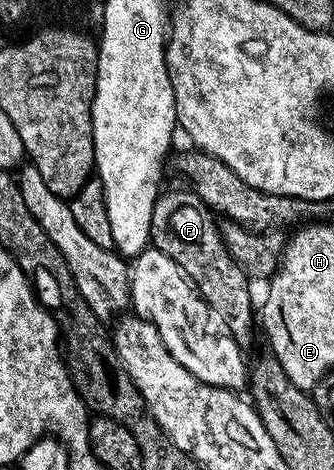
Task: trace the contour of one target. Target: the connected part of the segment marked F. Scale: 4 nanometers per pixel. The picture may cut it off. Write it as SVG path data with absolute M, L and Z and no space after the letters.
M190 190L171 191L168 203L156 202L151 218L151 243L160 250L185 274L209 306L229 325L229 333L239 342L240 348L247 349L251 334L257 331L257 307L251 304L249 276L229 257L222 237L219 236L217 219L208 208L192 201Z

